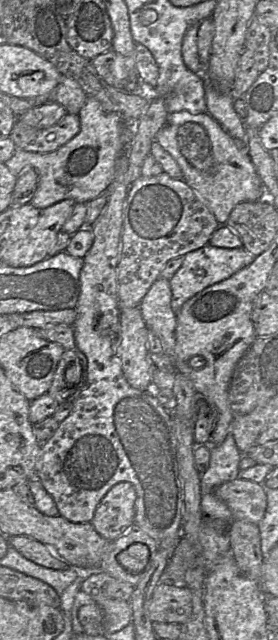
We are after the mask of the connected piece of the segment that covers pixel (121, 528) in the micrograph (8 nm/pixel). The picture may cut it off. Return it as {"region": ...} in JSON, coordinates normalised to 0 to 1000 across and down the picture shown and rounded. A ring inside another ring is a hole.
{"region":[[[468,753],[414,756],[363,780],[327,814],[385,845],[406,845],[482,819],[489,767]]]}

